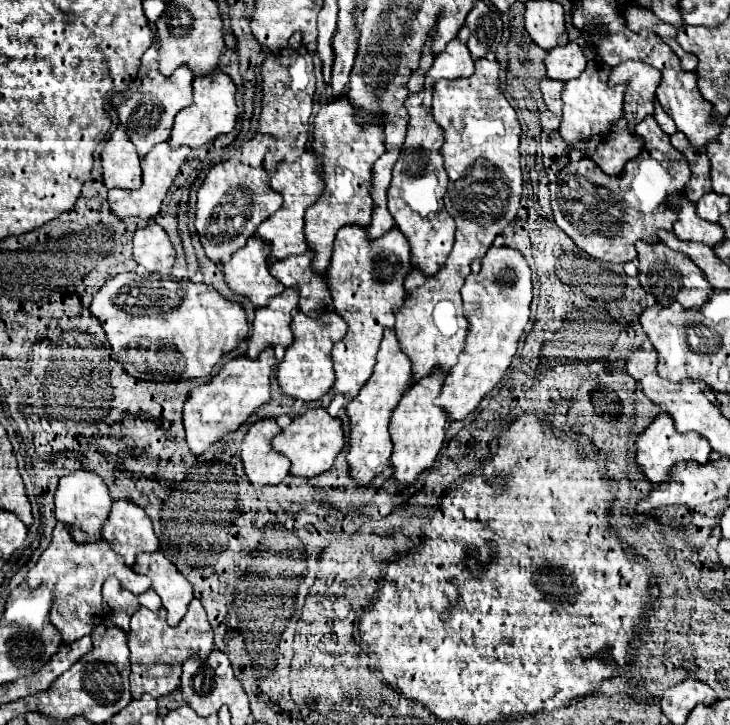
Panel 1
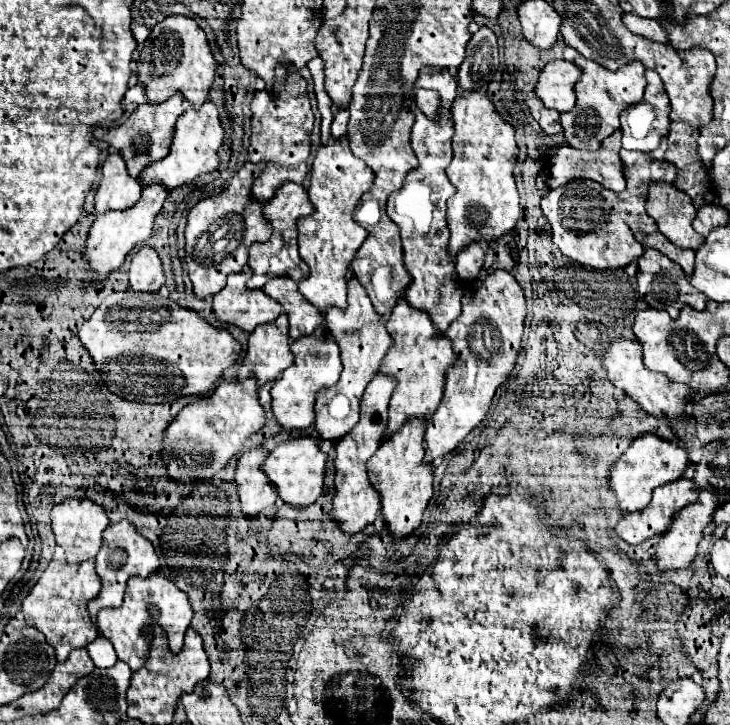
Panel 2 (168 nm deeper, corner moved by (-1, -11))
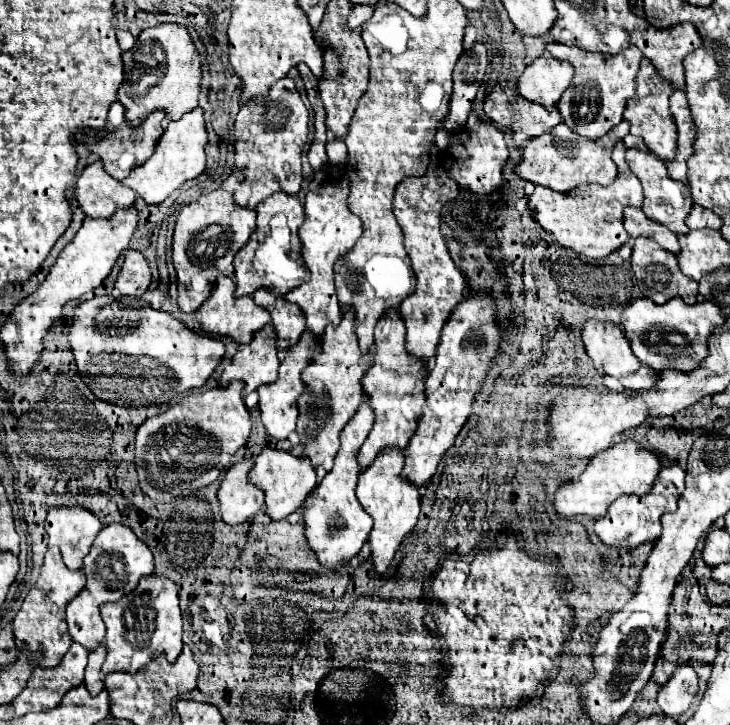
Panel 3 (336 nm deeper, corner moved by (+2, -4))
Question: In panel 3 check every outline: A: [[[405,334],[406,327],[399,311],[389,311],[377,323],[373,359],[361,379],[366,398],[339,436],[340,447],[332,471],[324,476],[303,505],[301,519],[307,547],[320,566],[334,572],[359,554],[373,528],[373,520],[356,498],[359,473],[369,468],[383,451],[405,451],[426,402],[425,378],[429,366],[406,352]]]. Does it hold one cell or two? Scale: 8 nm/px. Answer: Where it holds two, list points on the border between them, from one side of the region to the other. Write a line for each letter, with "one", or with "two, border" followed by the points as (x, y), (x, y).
A: two, border (366, 397), (373, 414), (373, 424), (357, 452), (356, 459), (359, 472)

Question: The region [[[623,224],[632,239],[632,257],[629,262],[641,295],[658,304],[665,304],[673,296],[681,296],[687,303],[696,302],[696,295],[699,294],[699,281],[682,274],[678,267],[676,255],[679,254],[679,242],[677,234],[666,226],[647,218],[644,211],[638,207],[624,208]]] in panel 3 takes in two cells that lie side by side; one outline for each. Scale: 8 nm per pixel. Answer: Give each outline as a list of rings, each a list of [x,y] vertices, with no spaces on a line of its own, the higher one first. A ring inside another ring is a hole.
[[[625,207],[623,210],[623,224],[632,240],[639,236],[656,241],[662,248],[674,255],[679,254],[677,234],[666,226],[650,220],[641,208]]]
[[[643,236],[632,240],[632,244],[632,257],[630,257],[629,262],[631,263],[631,270],[634,271],[635,281],[643,297],[650,298],[654,303],[658,304],[665,304],[673,296],[681,296],[687,303],[697,301],[696,295],[699,294],[699,281],[690,279],[689,276],[682,274],[678,267],[676,255],[662,248],[656,241]]]

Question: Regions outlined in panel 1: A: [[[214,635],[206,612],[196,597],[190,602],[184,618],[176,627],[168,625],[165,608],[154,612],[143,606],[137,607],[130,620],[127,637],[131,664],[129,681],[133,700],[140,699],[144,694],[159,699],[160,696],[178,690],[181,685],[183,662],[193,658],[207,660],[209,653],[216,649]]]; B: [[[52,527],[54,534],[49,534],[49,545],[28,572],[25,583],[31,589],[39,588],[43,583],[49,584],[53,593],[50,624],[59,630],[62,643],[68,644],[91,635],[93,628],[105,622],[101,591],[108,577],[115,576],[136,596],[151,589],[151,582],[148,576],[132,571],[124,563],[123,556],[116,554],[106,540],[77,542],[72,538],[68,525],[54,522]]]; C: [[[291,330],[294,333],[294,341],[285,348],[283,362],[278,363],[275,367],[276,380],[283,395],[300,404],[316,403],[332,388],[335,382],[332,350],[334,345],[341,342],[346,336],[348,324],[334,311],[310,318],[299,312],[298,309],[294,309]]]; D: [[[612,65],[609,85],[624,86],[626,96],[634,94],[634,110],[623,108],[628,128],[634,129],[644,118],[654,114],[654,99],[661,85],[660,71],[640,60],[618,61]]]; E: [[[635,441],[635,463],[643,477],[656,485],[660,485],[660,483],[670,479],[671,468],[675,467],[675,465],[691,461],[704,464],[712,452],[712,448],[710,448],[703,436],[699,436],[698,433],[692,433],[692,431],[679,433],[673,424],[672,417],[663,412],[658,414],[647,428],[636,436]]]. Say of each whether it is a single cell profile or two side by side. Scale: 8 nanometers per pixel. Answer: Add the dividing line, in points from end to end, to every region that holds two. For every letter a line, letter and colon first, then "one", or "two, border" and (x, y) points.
A: one
B: one
C: one
D: one
E: one

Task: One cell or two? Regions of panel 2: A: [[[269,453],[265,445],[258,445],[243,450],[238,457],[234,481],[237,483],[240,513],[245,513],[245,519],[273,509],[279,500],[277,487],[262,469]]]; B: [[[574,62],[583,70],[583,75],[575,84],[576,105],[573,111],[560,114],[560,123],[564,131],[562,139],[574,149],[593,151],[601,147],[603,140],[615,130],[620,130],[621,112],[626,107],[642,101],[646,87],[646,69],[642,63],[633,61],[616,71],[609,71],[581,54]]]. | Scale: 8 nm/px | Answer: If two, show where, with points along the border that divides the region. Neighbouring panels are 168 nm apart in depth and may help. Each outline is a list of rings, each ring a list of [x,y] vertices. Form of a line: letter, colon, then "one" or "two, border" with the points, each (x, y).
A: one
B: one

